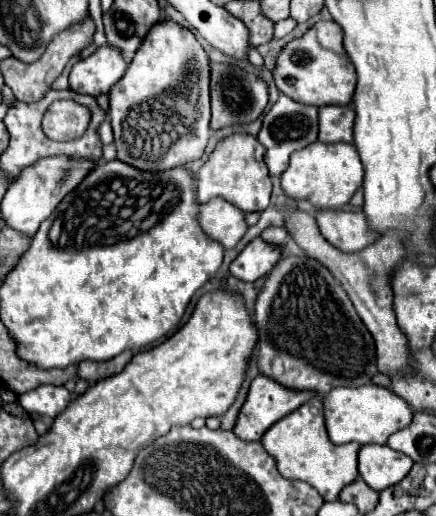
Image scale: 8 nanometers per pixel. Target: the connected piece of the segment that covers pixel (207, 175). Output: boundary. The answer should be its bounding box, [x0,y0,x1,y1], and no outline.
[198,132,272,214]

